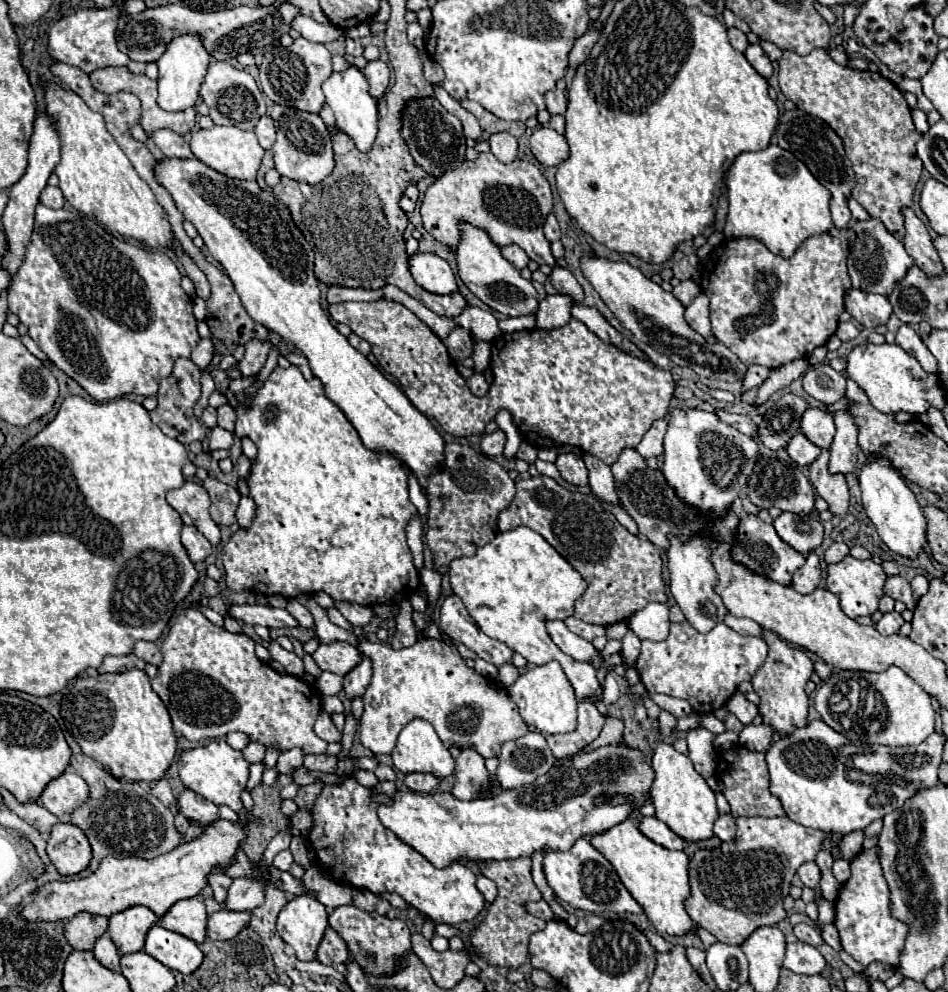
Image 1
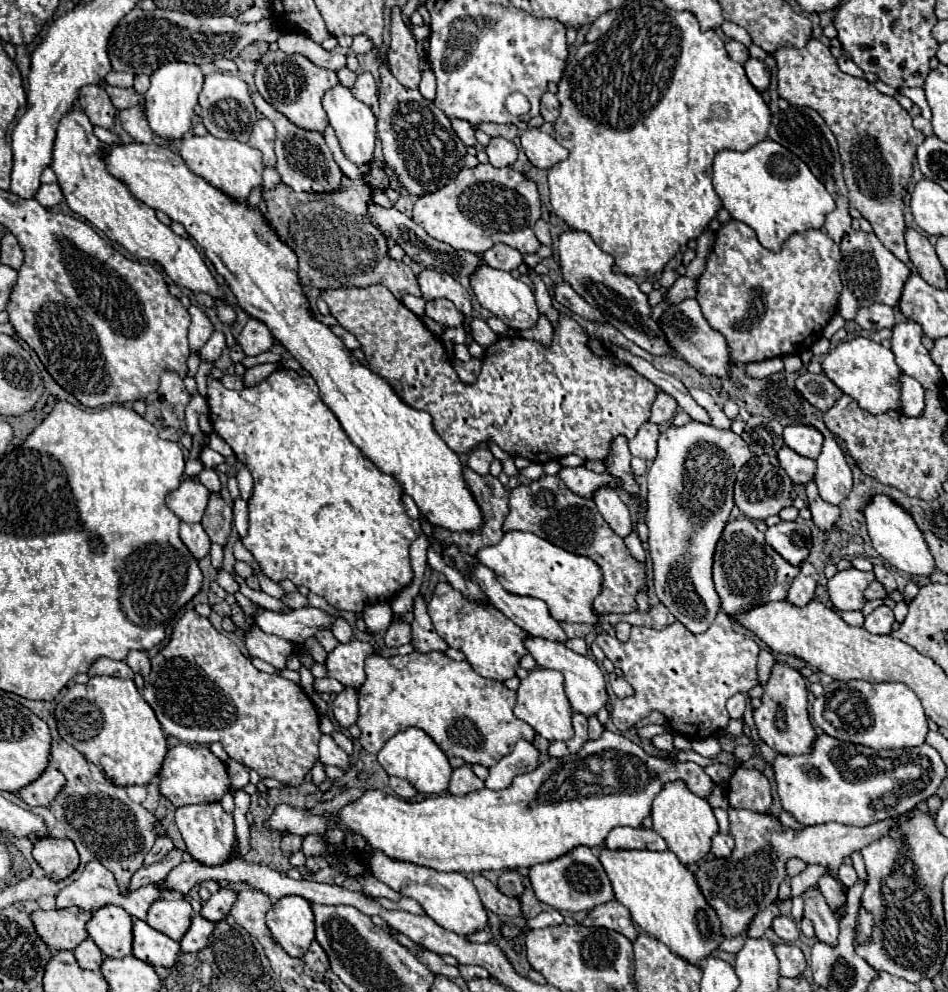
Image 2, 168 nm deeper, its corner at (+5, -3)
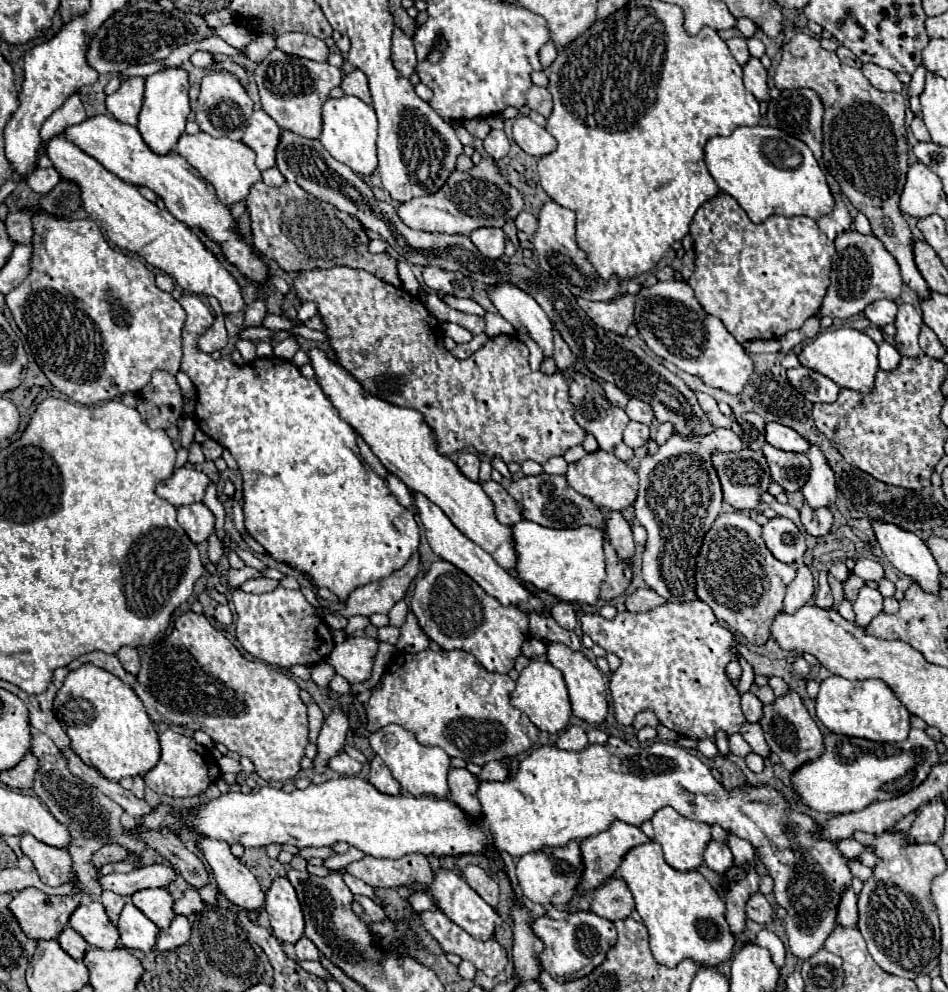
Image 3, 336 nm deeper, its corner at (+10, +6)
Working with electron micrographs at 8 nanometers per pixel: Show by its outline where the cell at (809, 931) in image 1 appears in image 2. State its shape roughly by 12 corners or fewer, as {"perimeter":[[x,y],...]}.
{"perimeter":[[783,915],[773,919],[777,937],[791,943],[799,937],[795,921]]}

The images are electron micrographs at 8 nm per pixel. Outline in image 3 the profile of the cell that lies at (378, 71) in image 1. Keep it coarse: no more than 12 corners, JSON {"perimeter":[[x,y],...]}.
{"perimeter":[[362,70],[342,78],[342,90],[372,104],[368,78]]}

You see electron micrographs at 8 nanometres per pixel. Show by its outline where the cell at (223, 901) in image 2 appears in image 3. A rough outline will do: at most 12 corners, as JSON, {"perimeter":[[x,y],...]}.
{"perimeter":[[188,888],[174,902],[174,912],[194,916],[204,910],[196,888]]}

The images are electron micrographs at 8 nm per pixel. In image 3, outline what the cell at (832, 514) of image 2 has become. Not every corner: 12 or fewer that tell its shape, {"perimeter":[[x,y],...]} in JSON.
{"perimeter":[[806,502],[800,510],[808,534],[824,536],[832,526],[830,508],[812,510]]}

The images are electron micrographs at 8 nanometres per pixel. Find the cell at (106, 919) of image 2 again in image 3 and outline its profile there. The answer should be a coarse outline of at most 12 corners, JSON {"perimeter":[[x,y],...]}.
{"perimeter":[[100,900],[80,904],[70,926],[90,946],[114,950],[120,932]]}

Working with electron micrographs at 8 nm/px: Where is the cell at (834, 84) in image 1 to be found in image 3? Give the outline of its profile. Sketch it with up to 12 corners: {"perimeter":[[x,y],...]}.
{"perimeter":[[810,34],[782,46],[778,90],[824,104],[824,162],[926,298],[898,202],[906,98]]}

